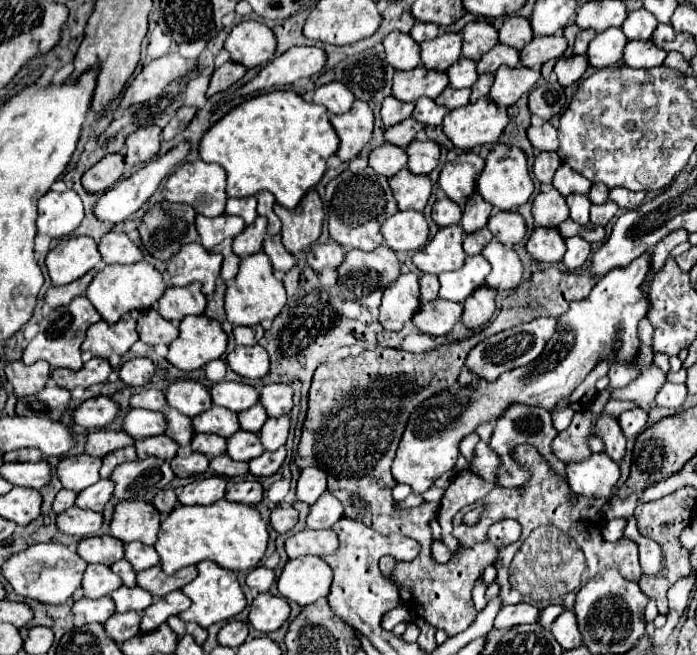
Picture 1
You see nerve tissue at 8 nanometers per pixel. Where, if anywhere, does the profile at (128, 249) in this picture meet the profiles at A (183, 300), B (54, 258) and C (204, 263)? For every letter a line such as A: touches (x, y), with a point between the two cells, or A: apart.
A: apart
B: touches (100, 253)
C: apart

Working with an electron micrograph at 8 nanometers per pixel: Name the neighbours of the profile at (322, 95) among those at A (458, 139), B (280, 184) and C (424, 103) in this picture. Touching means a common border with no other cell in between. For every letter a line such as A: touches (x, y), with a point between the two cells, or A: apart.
A: apart
B: touches (322, 106)
C: apart

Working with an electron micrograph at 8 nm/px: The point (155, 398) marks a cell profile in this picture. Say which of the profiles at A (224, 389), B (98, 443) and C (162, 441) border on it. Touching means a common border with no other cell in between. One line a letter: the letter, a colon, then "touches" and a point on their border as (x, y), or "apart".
A: apart
B: apart
C: apart

